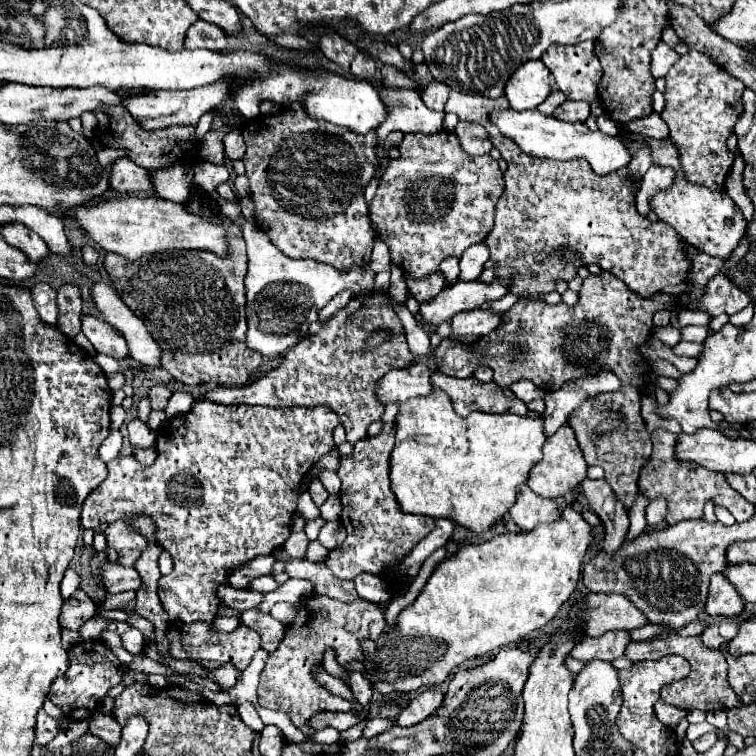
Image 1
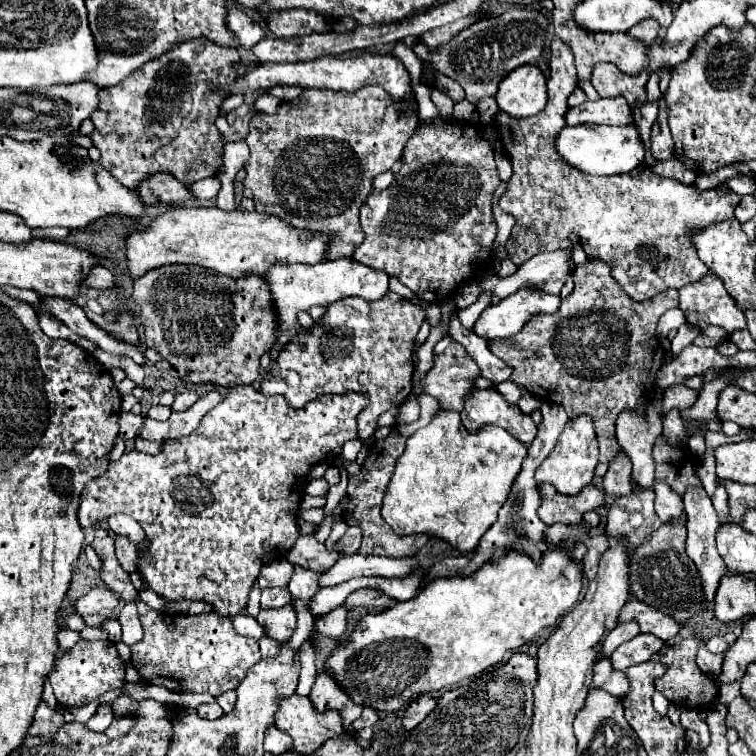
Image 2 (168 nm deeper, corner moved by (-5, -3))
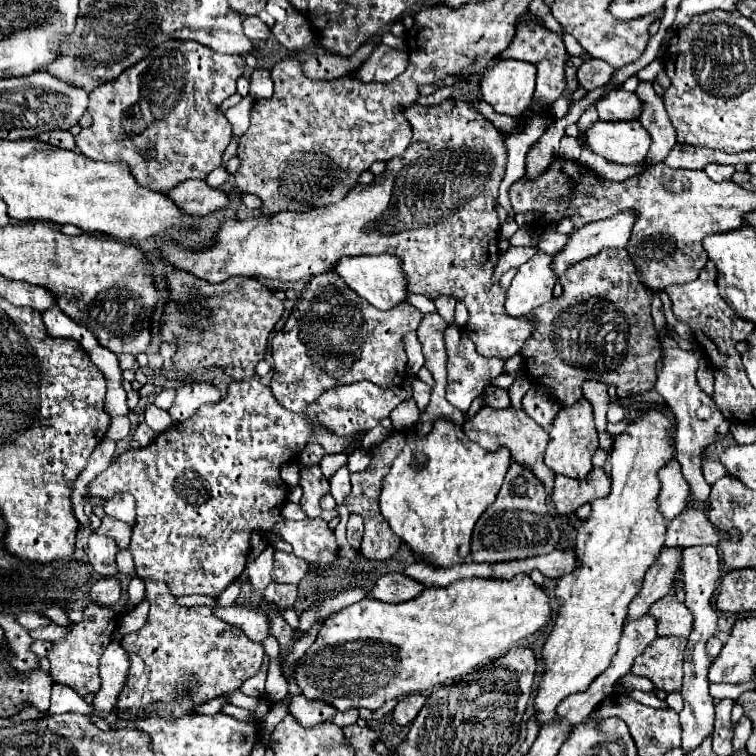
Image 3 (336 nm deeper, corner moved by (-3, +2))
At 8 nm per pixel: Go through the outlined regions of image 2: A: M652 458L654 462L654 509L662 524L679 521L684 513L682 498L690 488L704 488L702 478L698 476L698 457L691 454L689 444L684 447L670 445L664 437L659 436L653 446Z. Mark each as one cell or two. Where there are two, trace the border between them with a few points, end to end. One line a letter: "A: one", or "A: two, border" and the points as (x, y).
A: two, border (655, 480), (666, 482), (682, 497)

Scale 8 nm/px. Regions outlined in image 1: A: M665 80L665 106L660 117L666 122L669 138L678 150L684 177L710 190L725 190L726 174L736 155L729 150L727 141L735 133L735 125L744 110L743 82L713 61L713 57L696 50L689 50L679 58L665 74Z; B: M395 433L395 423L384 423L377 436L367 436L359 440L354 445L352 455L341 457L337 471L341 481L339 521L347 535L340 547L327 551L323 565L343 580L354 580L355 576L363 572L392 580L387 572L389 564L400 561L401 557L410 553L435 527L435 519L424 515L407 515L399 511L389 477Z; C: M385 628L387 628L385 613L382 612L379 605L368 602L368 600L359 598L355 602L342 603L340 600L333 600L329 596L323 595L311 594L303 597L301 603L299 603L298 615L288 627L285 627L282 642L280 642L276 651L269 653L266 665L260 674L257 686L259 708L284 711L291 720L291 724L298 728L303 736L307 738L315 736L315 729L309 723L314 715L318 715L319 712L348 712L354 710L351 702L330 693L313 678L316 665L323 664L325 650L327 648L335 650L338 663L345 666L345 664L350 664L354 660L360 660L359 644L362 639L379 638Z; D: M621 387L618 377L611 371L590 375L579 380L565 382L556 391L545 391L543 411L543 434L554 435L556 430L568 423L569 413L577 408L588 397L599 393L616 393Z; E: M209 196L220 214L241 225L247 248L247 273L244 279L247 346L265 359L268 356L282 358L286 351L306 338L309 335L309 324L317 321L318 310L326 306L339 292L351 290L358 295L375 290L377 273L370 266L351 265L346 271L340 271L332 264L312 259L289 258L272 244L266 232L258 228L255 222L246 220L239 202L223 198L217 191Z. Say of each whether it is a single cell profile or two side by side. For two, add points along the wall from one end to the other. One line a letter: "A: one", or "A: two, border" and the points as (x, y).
A: one
B: one
C: one
D: one
E: one

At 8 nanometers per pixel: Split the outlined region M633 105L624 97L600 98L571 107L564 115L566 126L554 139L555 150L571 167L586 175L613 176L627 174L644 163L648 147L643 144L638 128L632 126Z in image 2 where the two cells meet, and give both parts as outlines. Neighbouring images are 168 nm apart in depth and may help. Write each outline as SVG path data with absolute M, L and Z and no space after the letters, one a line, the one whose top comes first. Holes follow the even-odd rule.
M624 97L600 98L571 107L564 119L566 126L627 126L633 122L632 112L633 105Z
M596 125L596 126L563 126L554 139L555 150L571 167L586 175L613 176L627 174L635 167L644 163L648 147L643 144L638 128L627 126Z

